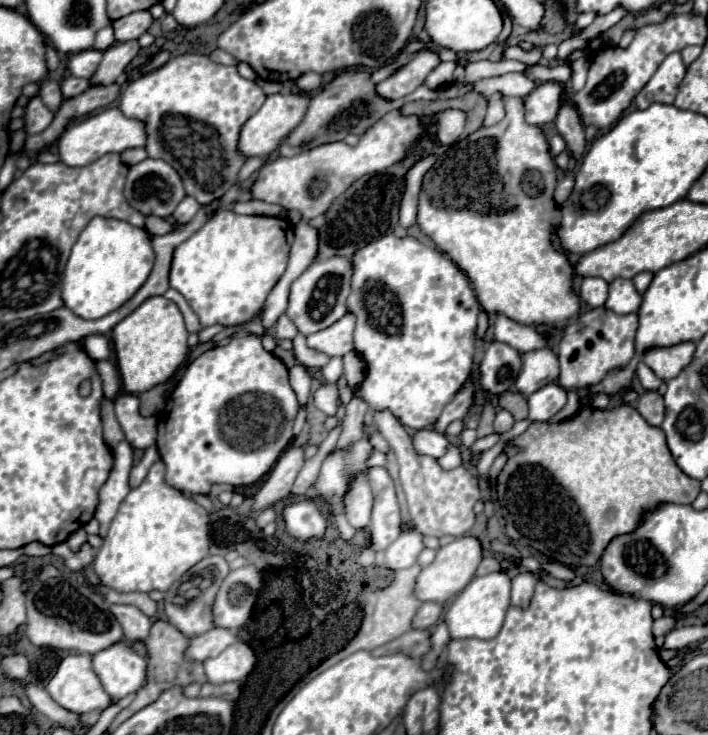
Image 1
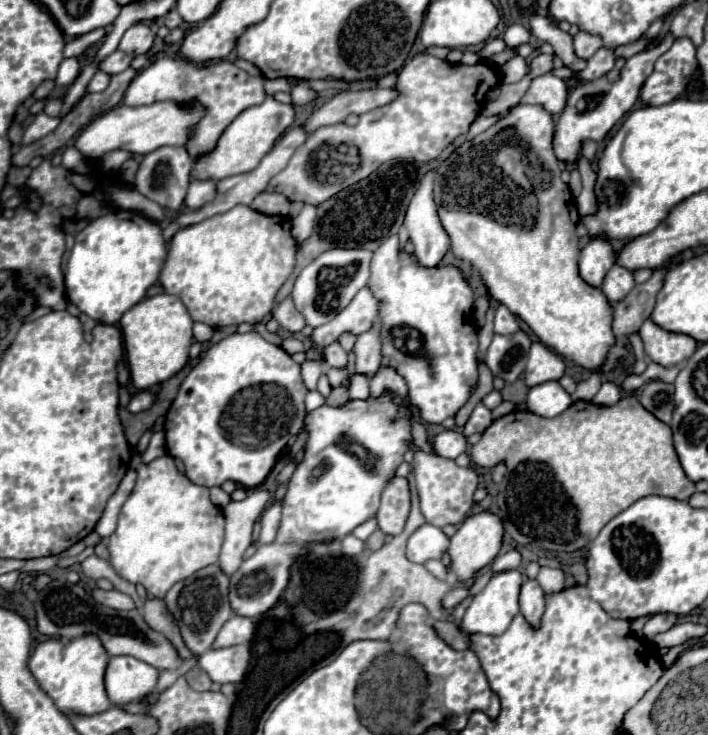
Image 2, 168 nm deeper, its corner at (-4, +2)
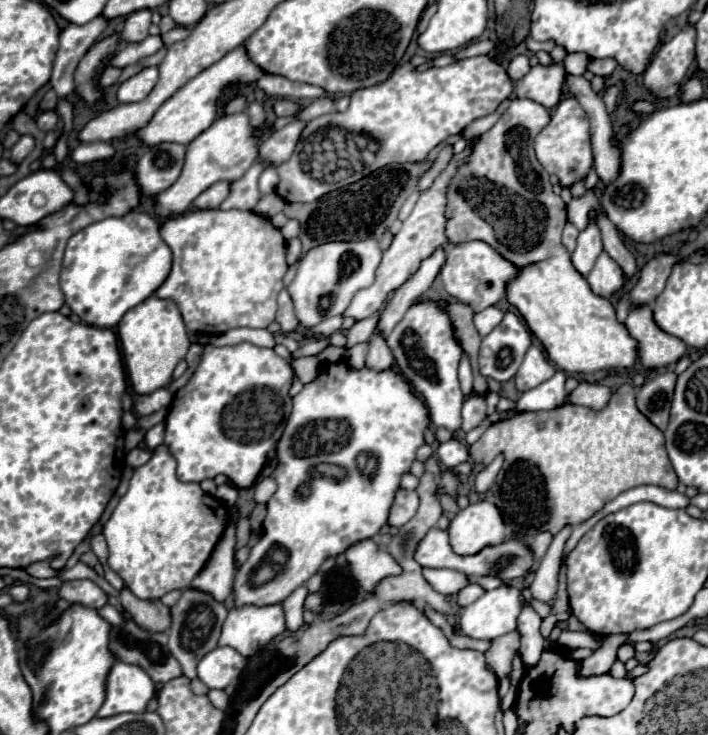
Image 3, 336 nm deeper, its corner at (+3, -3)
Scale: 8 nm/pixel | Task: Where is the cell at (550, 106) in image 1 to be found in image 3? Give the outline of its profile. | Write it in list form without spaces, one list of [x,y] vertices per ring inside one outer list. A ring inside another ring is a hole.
[[[535,65],[515,83],[513,95],[541,103],[545,109],[553,109],[561,99],[563,73],[563,65]]]

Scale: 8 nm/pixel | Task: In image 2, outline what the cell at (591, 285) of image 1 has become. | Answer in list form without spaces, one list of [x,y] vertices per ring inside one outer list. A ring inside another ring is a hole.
[[[594,236],[580,250],[580,276],[588,284],[600,288],[604,274],[612,268],[614,262],[616,262],[616,254],[614,254],[614,248],[608,242],[608,238]]]

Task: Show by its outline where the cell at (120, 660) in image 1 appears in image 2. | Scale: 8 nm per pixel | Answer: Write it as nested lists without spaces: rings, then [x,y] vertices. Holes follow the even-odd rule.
[[[112,656],[106,668],[106,692],[114,706],[136,702],[156,688],[158,670],[132,656]]]

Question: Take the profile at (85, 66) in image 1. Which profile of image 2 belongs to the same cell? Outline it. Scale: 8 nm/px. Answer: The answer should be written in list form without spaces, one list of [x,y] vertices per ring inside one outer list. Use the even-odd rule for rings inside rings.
[[[116,50],[106,60],[102,60],[100,70],[104,70],[106,74],[118,74],[118,72],[126,70],[130,66],[130,62],[132,62],[132,54],[122,52],[122,50]]]

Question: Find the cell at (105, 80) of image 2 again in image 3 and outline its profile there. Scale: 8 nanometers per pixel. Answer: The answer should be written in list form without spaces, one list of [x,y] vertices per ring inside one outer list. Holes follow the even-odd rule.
[[[107,67],[107,69],[103,69],[101,75],[99,75],[99,79],[97,79],[99,89],[107,89],[107,87],[111,87],[111,85],[117,81],[119,75],[121,75],[121,69],[115,69],[115,67]]]

